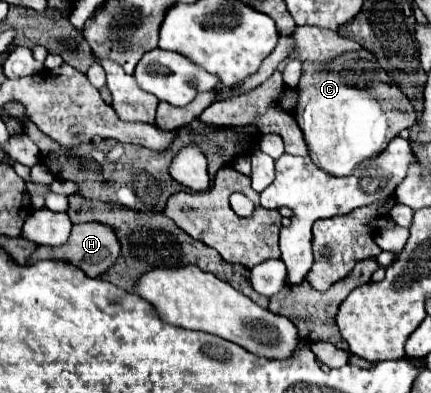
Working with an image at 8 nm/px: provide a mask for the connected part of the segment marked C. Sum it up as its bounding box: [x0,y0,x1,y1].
[295,48,415,176]

